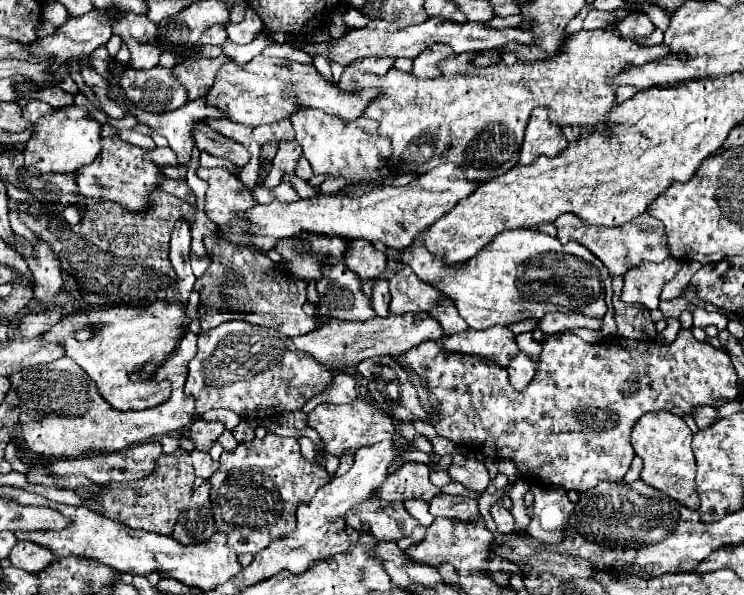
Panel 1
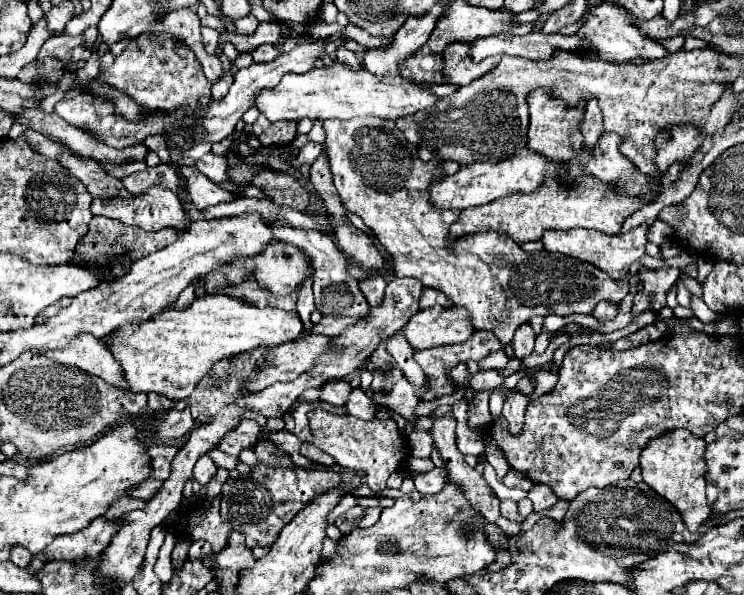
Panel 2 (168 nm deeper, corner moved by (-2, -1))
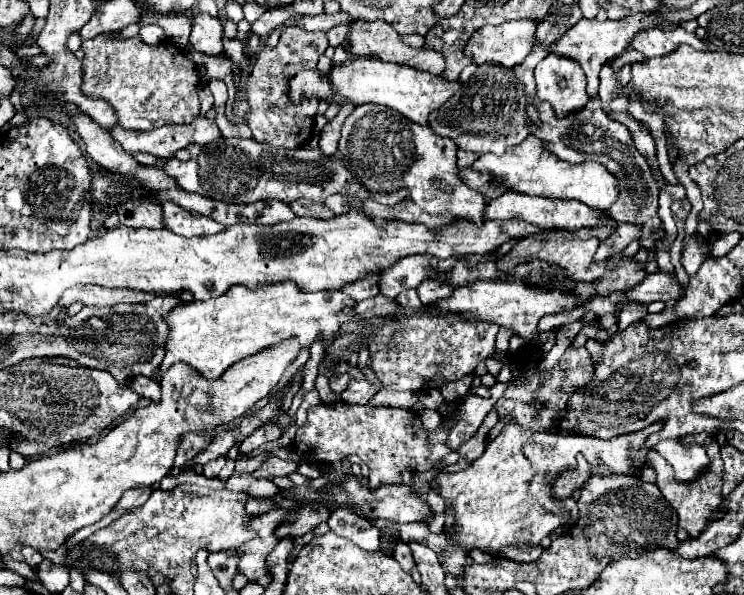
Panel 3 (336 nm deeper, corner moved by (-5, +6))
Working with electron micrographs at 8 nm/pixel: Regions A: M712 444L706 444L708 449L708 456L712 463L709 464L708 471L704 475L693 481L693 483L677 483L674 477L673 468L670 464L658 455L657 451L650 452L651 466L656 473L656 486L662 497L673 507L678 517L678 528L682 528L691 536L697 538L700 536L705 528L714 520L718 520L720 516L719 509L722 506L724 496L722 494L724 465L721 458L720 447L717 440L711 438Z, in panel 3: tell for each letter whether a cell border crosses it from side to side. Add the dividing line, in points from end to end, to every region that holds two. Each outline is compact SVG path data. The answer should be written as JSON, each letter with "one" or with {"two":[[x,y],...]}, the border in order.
{"A":"one"}

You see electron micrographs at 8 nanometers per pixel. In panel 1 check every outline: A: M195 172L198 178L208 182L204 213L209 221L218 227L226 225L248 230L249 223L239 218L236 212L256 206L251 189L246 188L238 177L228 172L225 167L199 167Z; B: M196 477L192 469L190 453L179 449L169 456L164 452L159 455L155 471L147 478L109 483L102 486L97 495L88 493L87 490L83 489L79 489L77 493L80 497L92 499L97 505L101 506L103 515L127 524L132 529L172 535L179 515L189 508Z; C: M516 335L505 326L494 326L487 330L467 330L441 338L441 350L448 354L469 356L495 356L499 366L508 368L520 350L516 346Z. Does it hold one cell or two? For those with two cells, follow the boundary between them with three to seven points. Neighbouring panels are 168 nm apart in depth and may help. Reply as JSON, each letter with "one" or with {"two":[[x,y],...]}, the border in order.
{"A":"one","B":"one","C":"one"}

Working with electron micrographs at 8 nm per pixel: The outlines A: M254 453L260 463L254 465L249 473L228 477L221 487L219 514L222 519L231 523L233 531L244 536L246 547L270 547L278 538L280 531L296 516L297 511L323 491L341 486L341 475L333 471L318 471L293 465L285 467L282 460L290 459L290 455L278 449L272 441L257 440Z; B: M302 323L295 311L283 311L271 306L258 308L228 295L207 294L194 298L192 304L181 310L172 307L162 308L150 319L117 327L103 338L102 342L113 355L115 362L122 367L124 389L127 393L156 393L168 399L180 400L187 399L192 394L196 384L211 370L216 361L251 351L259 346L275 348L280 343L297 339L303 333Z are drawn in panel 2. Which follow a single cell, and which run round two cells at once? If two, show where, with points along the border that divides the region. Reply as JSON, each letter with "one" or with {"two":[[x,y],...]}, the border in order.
{"A":"one","B":"one"}

